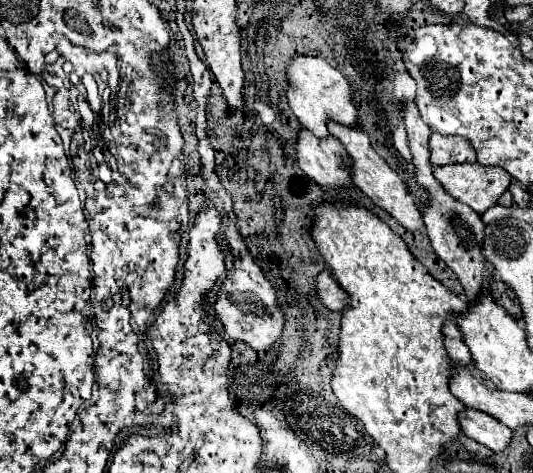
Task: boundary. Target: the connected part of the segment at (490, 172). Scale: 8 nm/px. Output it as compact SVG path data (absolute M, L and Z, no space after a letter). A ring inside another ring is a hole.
M481 163L435 167L435 177L449 195L467 203L477 213L485 213L497 205L499 197L511 185L511 175L505 173L505 169Z

